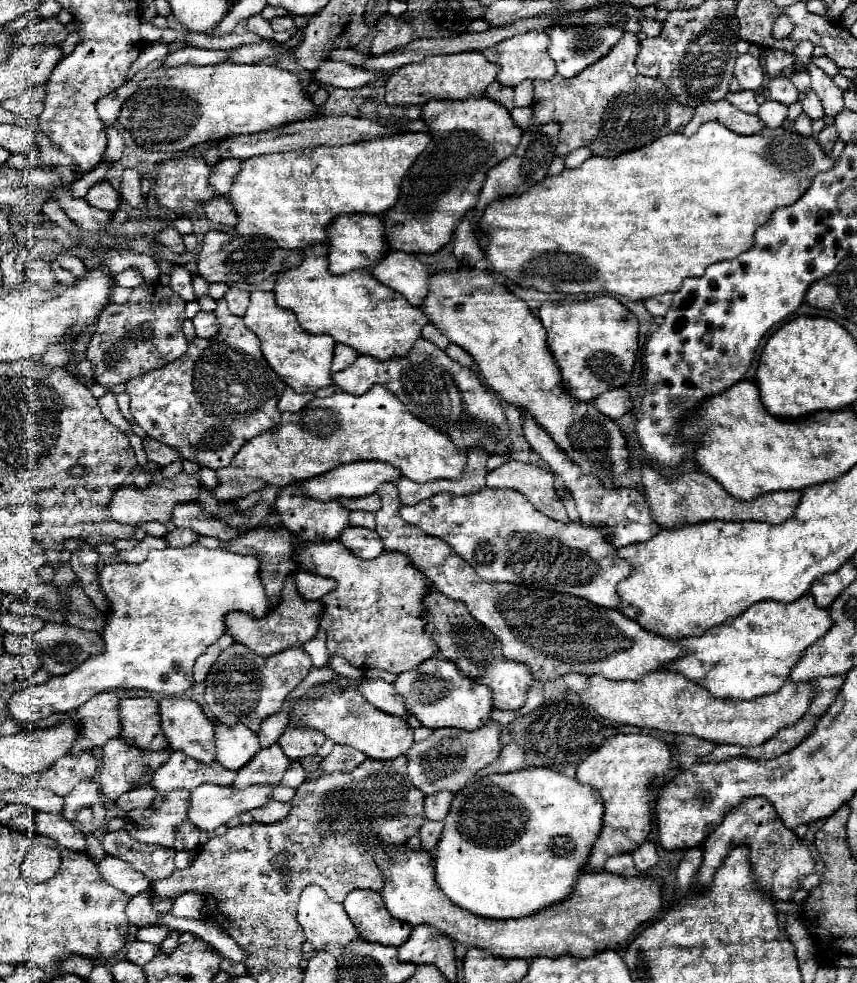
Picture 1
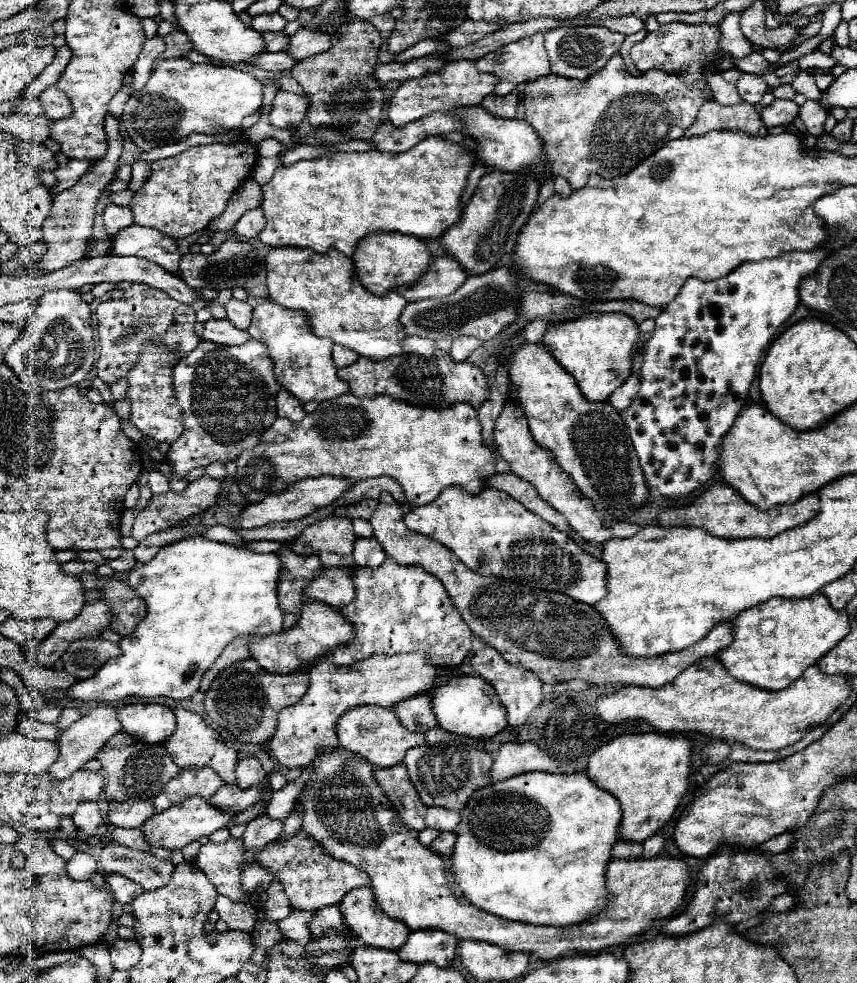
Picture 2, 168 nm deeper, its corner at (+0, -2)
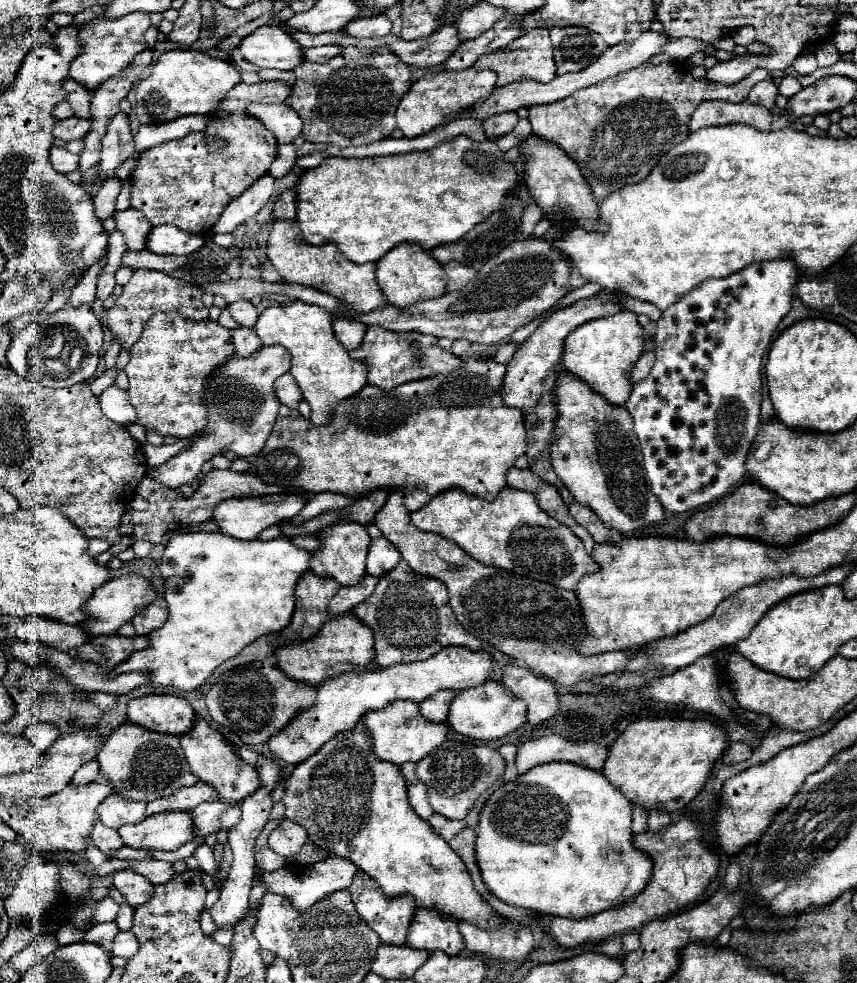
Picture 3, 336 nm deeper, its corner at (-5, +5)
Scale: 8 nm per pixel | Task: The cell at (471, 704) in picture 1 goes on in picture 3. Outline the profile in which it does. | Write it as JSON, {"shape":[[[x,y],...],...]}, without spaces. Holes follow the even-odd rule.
{"shape":[[[485,683],[485,687],[475,687],[471,691],[461,691],[451,703],[447,723],[451,729],[457,733],[479,739],[479,741],[489,741],[489,739],[501,739],[515,729],[519,729],[527,721],[527,705],[523,699],[515,697],[503,683]]]}

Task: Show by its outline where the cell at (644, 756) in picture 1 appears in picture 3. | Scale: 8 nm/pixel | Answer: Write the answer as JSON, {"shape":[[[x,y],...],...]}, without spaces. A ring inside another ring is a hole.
{"shape":[[[651,717],[651,719],[639,719],[631,723],[611,745],[603,773],[605,777],[619,787],[633,803],[641,803],[647,809],[659,807],[667,813],[683,809],[705,785],[715,761],[723,755],[727,749],[729,739],[725,731],[711,723],[701,719],[675,719],[675,717]]]}

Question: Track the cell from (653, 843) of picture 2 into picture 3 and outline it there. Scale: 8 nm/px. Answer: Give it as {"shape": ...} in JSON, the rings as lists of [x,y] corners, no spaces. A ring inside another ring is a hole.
{"shape":[[[651,809],[649,811],[649,819],[647,819],[647,825],[649,825],[649,831],[655,833],[655,831],[661,831],[663,827],[667,827],[671,823],[671,817],[669,813],[661,811],[661,809]]]}

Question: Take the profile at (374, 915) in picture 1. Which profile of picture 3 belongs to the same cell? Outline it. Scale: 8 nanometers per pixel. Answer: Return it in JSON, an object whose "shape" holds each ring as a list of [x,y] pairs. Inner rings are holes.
{"shape":[[[359,871],[349,887],[353,899],[355,899],[355,909],[359,911],[359,915],[363,915],[363,919],[367,919],[367,923],[371,923],[371,929],[383,939],[383,943],[391,943],[391,945],[405,945],[407,941],[407,931],[415,913],[415,899],[411,899],[411,895],[403,895],[403,897],[385,897],[383,891],[379,889],[379,885],[365,875],[363,871]]]}

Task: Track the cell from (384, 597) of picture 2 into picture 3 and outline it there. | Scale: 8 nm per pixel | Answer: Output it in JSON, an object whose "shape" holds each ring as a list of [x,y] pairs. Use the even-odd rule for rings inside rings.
{"shape":[[[405,561],[379,579],[371,599],[355,607],[353,615],[373,629],[377,655],[375,663],[381,667],[423,661],[449,645],[463,645],[473,651],[481,649],[481,641],[463,631],[463,627],[457,623],[449,607],[447,587],[443,587],[443,583],[437,579],[415,575],[415,571],[411,571]]]}

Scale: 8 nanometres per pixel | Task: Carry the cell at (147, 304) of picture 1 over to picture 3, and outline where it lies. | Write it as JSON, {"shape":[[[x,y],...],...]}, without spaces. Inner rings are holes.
{"shape":[[[135,271],[131,281],[123,287],[123,293],[117,299],[117,305],[107,311],[107,321],[109,321],[107,327],[115,337],[121,339],[123,347],[133,347],[153,313],[177,311],[194,321],[206,319],[209,316],[209,308],[203,304],[202,295],[197,284],[173,279],[159,271]]]}

